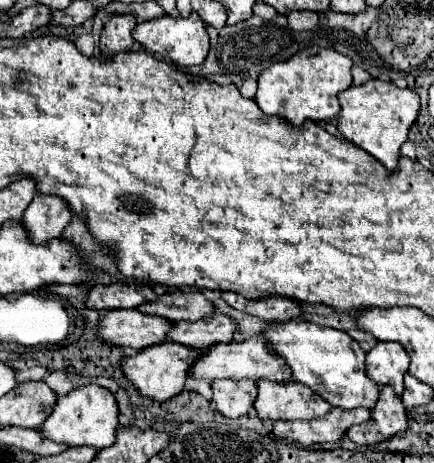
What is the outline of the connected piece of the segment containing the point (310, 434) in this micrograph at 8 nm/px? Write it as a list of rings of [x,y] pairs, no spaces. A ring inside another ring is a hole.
[[[332,408],[326,416],[322,418],[312,418],[312,420],[276,420],[272,422],[274,436],[278,438],[288,438],[310,446],[310,444],[324,444],[324,442],[336,442],[344,436],[344,432],[352,424],[360,424],[368,420],[370,410],[368,408]]]

